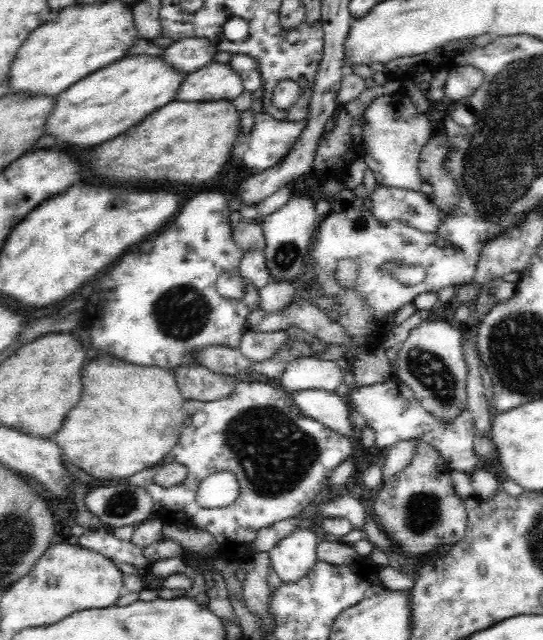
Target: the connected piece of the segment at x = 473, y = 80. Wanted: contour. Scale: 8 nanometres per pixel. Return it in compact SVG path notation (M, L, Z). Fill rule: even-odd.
M468 63L449 66L444 86L445 100L452 104L457 100L472 96L483 80L484 73Z

